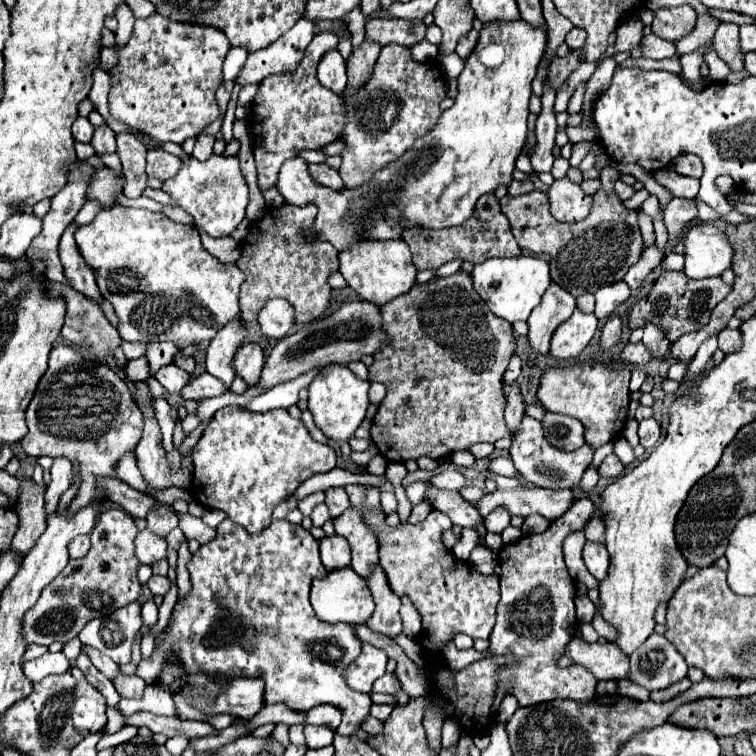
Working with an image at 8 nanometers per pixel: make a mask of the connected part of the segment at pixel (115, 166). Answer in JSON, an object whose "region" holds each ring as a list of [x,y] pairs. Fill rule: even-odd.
{"region":[[[116,153],[114,154],[103,154],[101,156],[101,160],[104,165],[106,165],[110,170],[113,171],[113,173],[118,177],[122,177],[122,166],[120,159],[118,158],[118,155]]]}

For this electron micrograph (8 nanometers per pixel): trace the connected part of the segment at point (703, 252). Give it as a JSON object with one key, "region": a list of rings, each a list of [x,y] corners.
{"region":[[[696,222],[696,226],[688,232],[684,246],[684,274],[688,274],[688,278],[700,280],[722,276],[724,270],[732,268],[734,248],[728,242],[728,236],[714,224]]]}

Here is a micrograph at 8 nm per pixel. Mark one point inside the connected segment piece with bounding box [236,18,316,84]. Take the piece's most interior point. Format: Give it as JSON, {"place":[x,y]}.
{"place":[284,55]}

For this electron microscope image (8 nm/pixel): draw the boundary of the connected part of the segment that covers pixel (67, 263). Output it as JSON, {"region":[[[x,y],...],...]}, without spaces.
{"region":[[[70,224],[62,238],[60,238],[60,262],[64,266],[64,276],[70,280],[72,288],[82,292],[84,296],[92,298],[92,300],[100,300],[100,292],[98,292],[98,286],[96,286],[96,280],[94,280],[94,274],[92,274],[92,268],[84,262],[82,254],[78,252],[78,246],[74,242],[74,232],[78,230],[78,224]]]}

